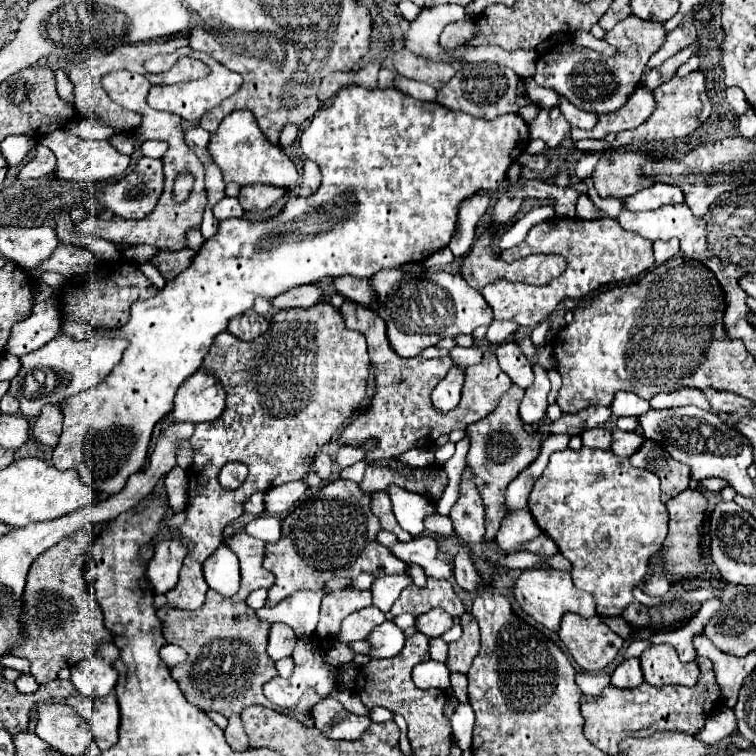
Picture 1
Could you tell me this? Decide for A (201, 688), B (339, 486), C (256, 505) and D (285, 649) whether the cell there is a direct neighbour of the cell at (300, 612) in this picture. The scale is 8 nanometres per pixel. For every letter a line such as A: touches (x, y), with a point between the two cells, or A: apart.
A: touches (259, 619)
B: touches (294, 592)
C: apart
D: touches (288, 626)

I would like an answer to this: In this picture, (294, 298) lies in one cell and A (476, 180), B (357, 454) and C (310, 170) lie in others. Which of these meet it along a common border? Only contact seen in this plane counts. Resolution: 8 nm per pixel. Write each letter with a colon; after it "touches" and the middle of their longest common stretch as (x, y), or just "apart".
A: touches (290, 289)
B: apart
C: apart

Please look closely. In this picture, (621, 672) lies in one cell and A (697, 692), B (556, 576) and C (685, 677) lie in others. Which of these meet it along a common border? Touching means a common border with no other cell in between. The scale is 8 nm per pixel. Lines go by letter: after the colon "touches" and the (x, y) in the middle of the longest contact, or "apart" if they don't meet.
A: touches (626, 688)
B: apart
C: touches (641, 669)

